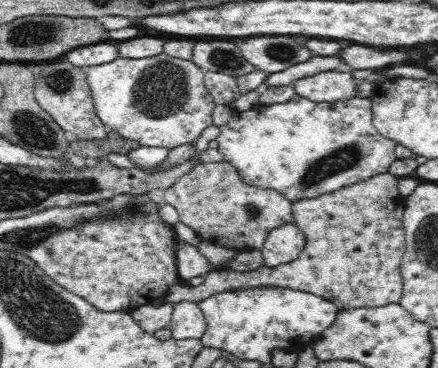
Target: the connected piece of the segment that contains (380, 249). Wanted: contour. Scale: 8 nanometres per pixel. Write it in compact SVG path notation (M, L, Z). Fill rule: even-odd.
M388 171L317 197L294 202L292 209L294 209L294 217L296 217L295 225L304 232L307 241L306 247L298 258L275 267L262 265L254 271L238 271L230 268L212 269L199 286L172 285L167 290L166 302L174 304L180 304L180 302L199 303L216 294L252 292L254 289L262 290L265 287L286 287L325 298L333 302L340 311L399 303L403 293L400 269L402 256L406 252L406 234L404 221L402 221L404 197L398 187L400 179Z

